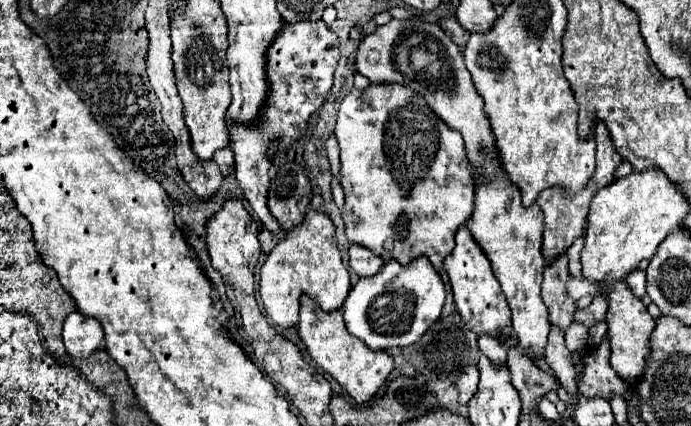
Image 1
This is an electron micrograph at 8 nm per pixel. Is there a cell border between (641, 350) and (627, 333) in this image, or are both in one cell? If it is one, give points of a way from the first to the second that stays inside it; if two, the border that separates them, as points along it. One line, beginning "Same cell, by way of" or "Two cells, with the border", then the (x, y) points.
Same cell, by way of (631, 343)

